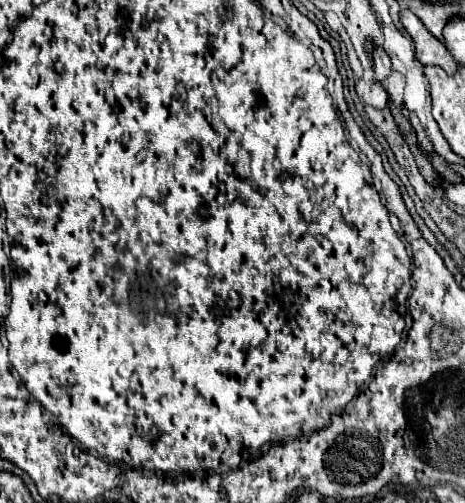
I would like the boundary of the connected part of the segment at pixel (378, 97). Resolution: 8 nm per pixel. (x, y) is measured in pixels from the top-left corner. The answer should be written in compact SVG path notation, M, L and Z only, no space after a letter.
M358 79L356 81L356 95L360 97L360 101L364 101L366 105L372 105L376 109L386 109L390 107L390 97L388 91L374 83L374 81L366 81L366 79Z

